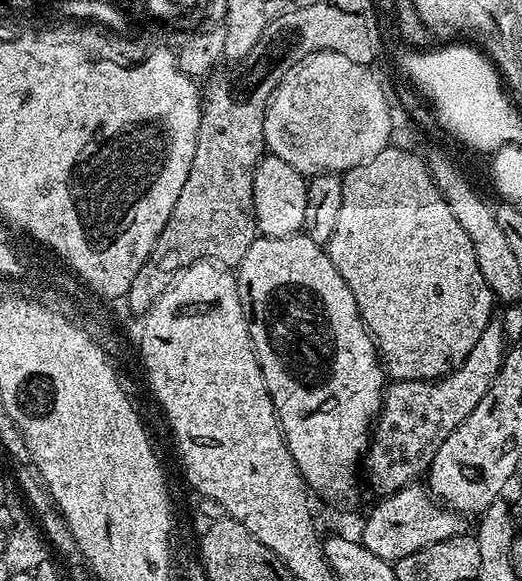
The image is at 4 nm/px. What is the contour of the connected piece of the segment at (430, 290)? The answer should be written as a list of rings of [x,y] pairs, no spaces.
[[[410,148],[383,149],[373,159],[342,174],[341,211],[337,227],[325,246],[333,267],[345,279],[359,308],[359,318],[377,342],[377,352],[388,378],[396,381],[433,381],[452,373],[473,351],[481,331],[493,320],[497,298],[477,267],[473,239],[453,219],[449,203],[439,194],[426,160]]]

